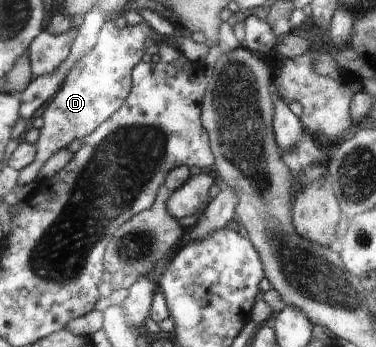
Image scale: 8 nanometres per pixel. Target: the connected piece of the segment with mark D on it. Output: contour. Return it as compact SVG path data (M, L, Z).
M115 16L105 21L95 46L71 67L63 86L48 102L49 105L42 114L43 126L38 141L34 144L37 147L35 160L19 171L18 184L38 181L39 170L55 152L67 148L75 138L82 139L91 135L101 123L105 123L124 106L131 92L131 71L141 61L152 32L148 23L119 28Z

